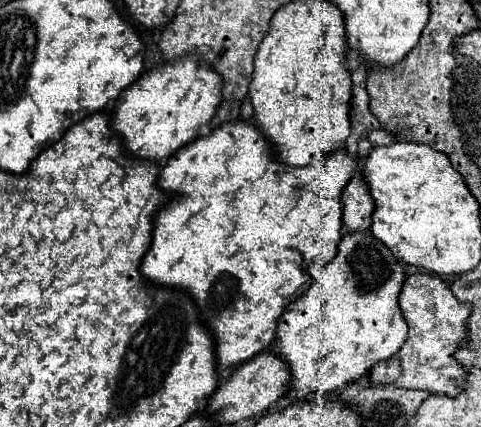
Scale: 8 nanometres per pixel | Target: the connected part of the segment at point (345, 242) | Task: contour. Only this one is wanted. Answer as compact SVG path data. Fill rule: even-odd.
M370 230L346 234L338 244L336 258L326 266L314 262L308 267L308 272L314 276L314 284L288 306L282 322L278 322L278 334L272 346L272 352L282 356L290 368L288 392L284 396L298 400L306 398L310 392L338 390L340 386L366 376L374 364L394 356L408 334L408 324L398 306L400 288L406 276L390 250L386 250L386 246L378 242Z

